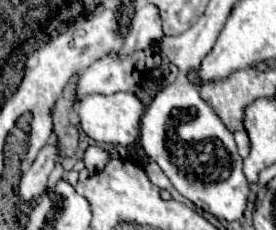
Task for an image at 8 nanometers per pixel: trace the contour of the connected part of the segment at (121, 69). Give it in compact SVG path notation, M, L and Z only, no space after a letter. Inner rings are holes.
M132 53L132 57L126 57L124 61L120 61L118 55L108 55L80 75L76 85L76 101L92 93L112 95L118 91L132 91L144 73L144 53Z

